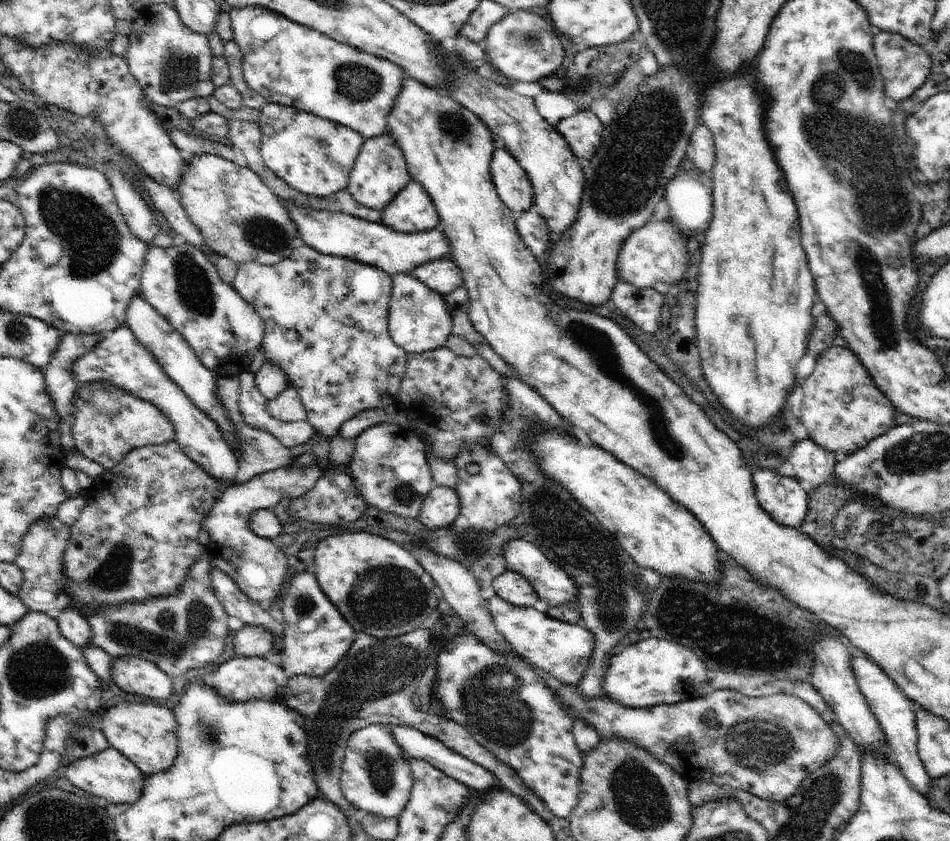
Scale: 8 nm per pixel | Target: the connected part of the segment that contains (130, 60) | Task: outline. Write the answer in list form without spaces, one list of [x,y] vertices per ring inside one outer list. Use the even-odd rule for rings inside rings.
[[[164,3],[143,6],[131,22],[127,37],[129,47],[124,57],[150,103],[176,108],[194,97],[213,95],[216,88],[211,73],[214,54],[208,37],[188,28],[174,6]]]

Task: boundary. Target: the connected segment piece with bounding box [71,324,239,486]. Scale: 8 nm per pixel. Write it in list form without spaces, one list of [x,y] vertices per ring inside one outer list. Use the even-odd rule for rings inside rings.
[[[125,324],[106,333],[105,337],[86,354],[79,356],[74,364],[71,364],[71,374],[78,385],[86,382],[108,382],[155,404],[174,425],[174,441],[180,445],[190,460],[219,483],[230,486],[236,482],[235,474],[239,460],[231,444],[227,444],[220,427],[208,414],[201,411],[173,380],[168,378],[159,367],[158,361],[138,342],[137,336],[134,336]]]

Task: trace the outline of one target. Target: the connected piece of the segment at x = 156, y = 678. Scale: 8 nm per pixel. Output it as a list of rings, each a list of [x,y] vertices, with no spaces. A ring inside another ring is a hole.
[[[120,657],[113,660],[111,680],[124,692],[168,699],[173,686],[171,676],[155,664],[140,657]]]

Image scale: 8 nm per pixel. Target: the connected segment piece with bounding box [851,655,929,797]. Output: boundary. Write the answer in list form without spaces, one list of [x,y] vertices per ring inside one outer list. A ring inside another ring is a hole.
[[[852,655],[851,665],[857,678],[858,686],[863,692],[864,700],[868,708],[875,714],[879,726],[885,734],[886,744],[890,750],[890,757],[901,768],[902,774],[909,780],[909,783],[925,797],[929,795],[929,776],[925,771],[922,760],[916,750],[916,727],[915,712],[916,706],[912,701],[898,688],[895,682],[890,680],[887,674],[884,674],[874,661],[868,657],[856,657]]]

